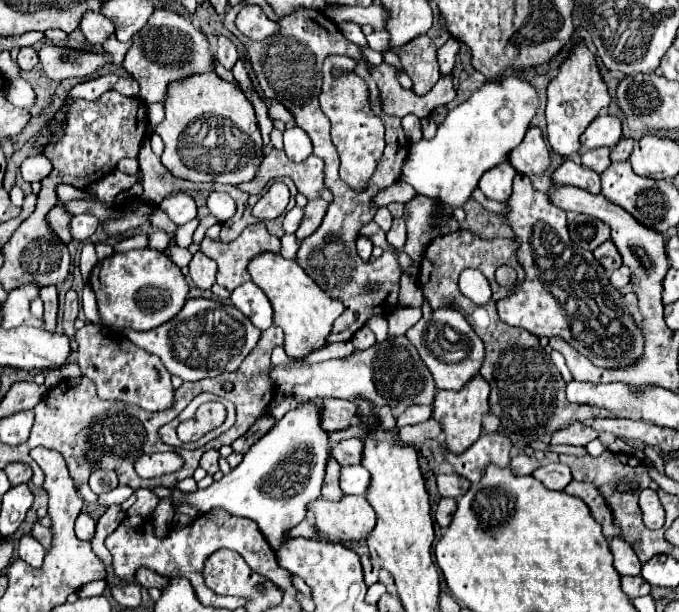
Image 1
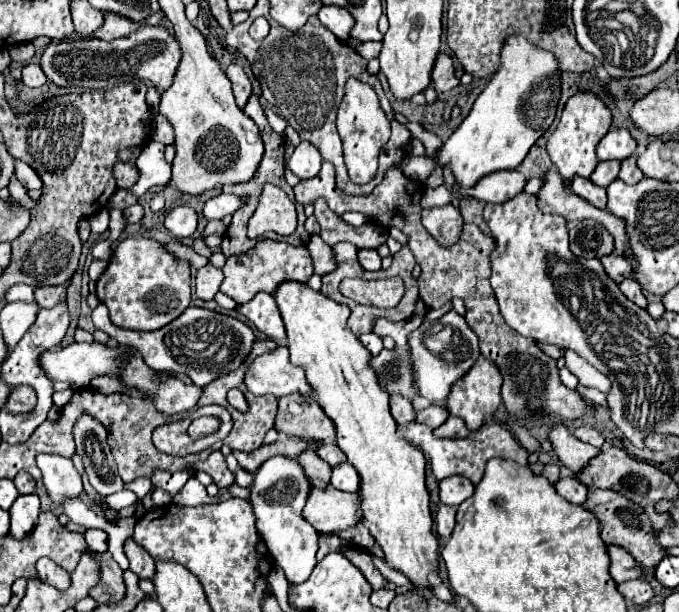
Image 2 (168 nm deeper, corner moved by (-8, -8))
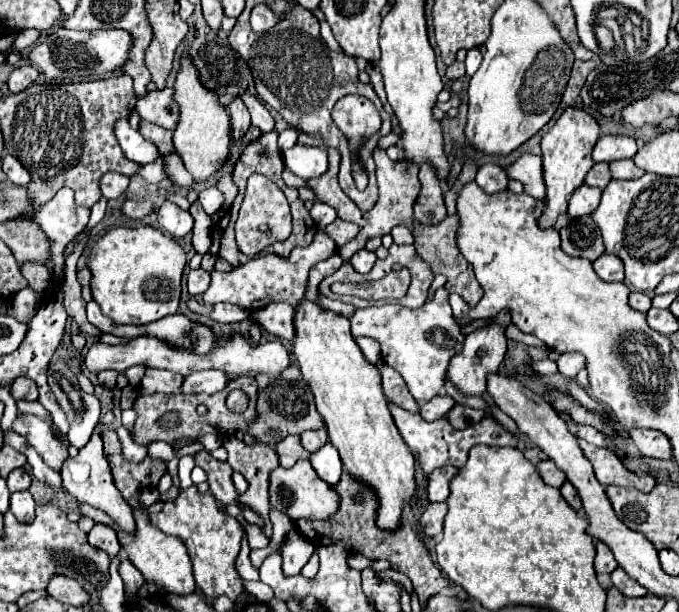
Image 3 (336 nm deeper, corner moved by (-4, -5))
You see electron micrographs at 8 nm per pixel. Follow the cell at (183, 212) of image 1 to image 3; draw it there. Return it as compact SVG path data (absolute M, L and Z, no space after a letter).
M164 202L156 214L158 214L160 226L162 226L170 236L174 236L174 238L184 238L184 236L192 230L194 220L192 220L190 212L178 208L178 206L172 204L172 202Z

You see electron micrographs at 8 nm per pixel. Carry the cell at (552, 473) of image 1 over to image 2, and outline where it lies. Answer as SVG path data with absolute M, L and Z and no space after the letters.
M562 477L558 483L554 483L556 493L562 495L564 499L568 499L570 503L582 505L586 501L588 495L588 487L584 483L580 483L576 477Z

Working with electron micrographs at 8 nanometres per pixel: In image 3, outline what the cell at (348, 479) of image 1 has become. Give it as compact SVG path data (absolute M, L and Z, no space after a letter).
M326 442L320 450L312 452L310 464L312 464L312 468L316 470L316 474L318 474L324 482L336 484L336 480L340 480L342 460L340 460L336 448L334 448L330 442Z

